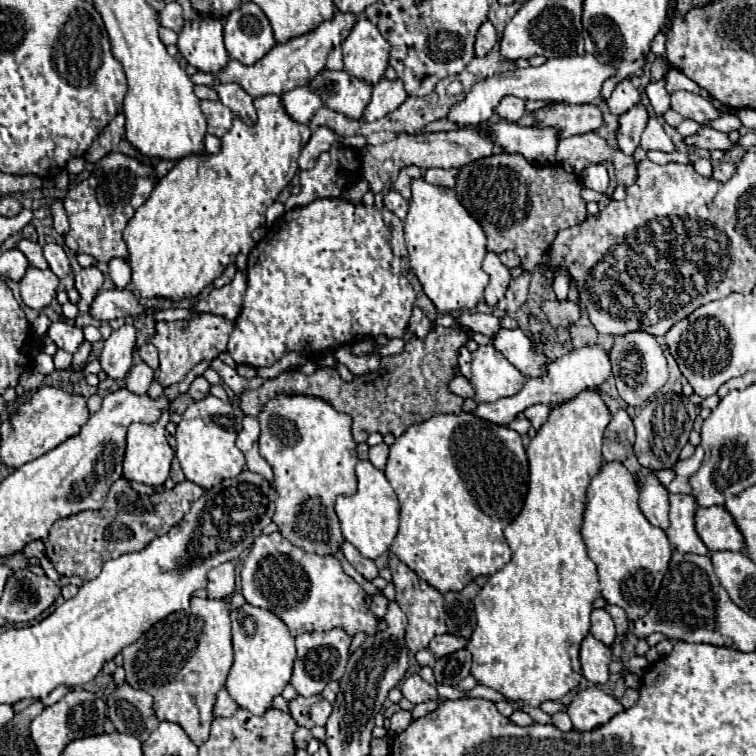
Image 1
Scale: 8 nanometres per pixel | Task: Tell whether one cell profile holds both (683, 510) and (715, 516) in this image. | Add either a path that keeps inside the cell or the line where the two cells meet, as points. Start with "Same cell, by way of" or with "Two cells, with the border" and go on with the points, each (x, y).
Two cells, with the border (697, 506), (694, 517), (696, 533), (704, 542), (704, 545), (708, 547), (710, 553)

